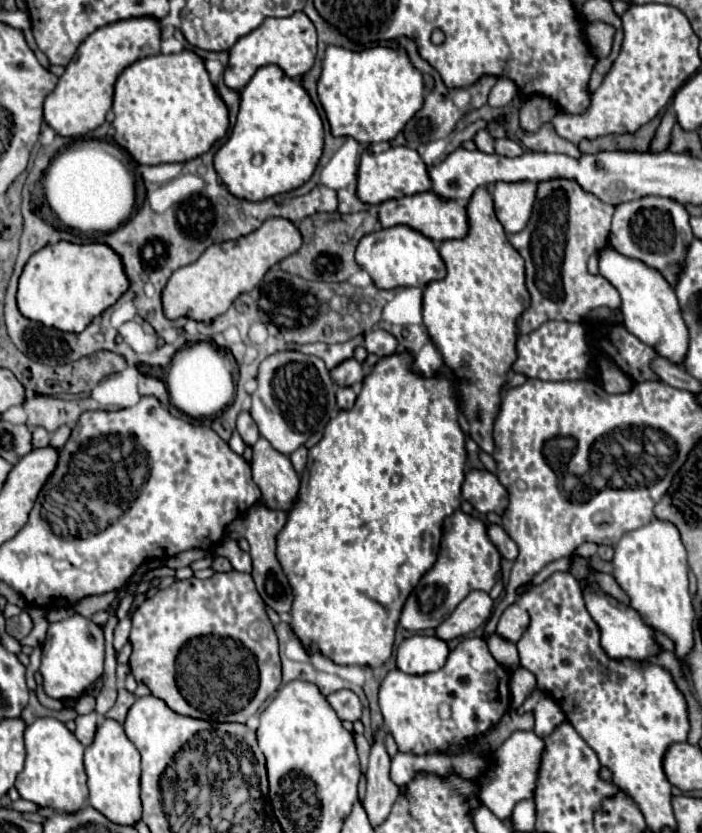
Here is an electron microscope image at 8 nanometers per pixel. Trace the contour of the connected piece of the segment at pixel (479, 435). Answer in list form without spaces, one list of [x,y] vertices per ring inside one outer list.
[[[476,189],[466,207],[470,231],[460,241],[442,241],[440,257],[446,265],[446,277],[426,285],[422,293],[424,327],[430,339],[442,353],[444,365],[452,371],[458,383],[460,413],[468,421],[468,435],[486,453],[494,451],[492,427],[500,409],[500,387],[506,383],[512,363],[516,361],[516,319],[530,305],[530,295],[524,285],[524,261],[510,245],[500,221],[494,215],[494,203],[486,189]]]

